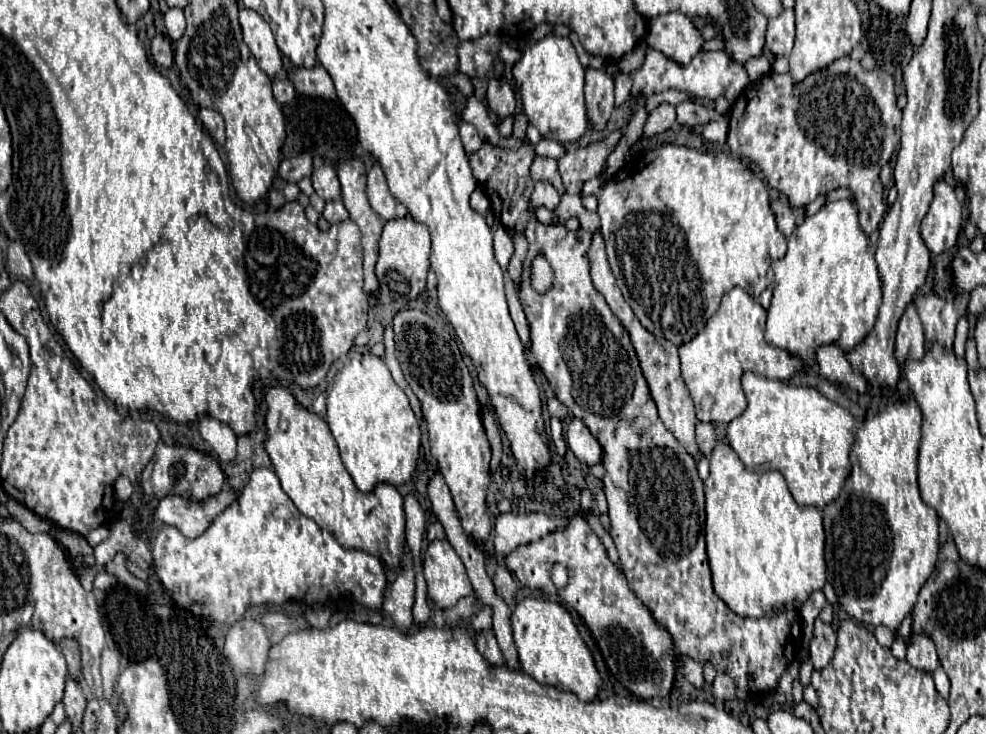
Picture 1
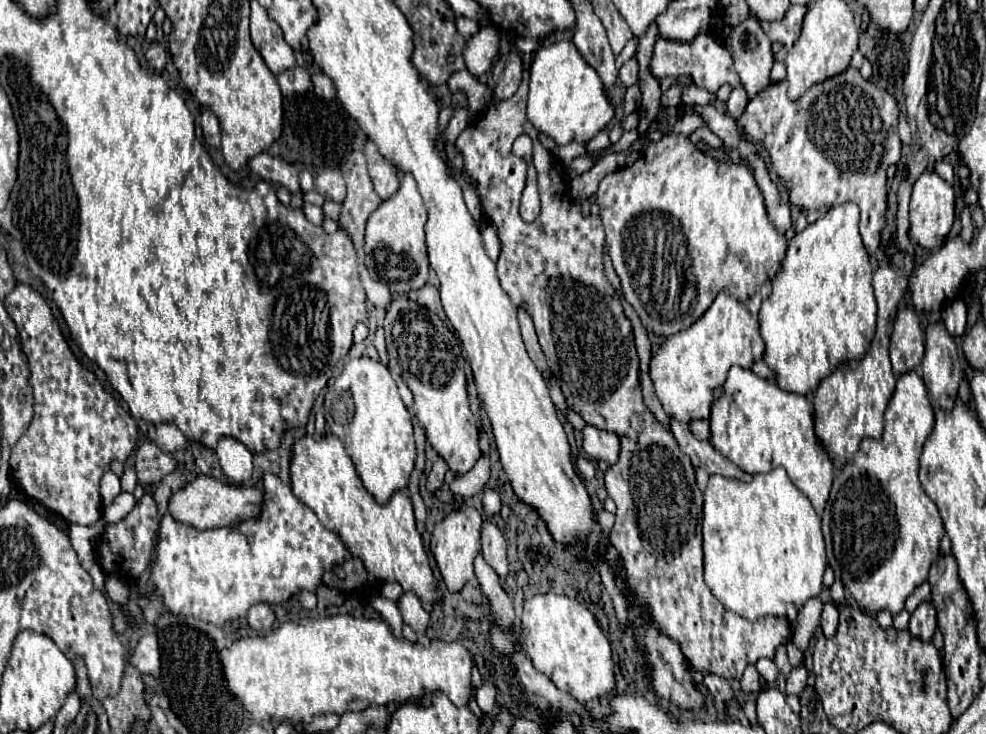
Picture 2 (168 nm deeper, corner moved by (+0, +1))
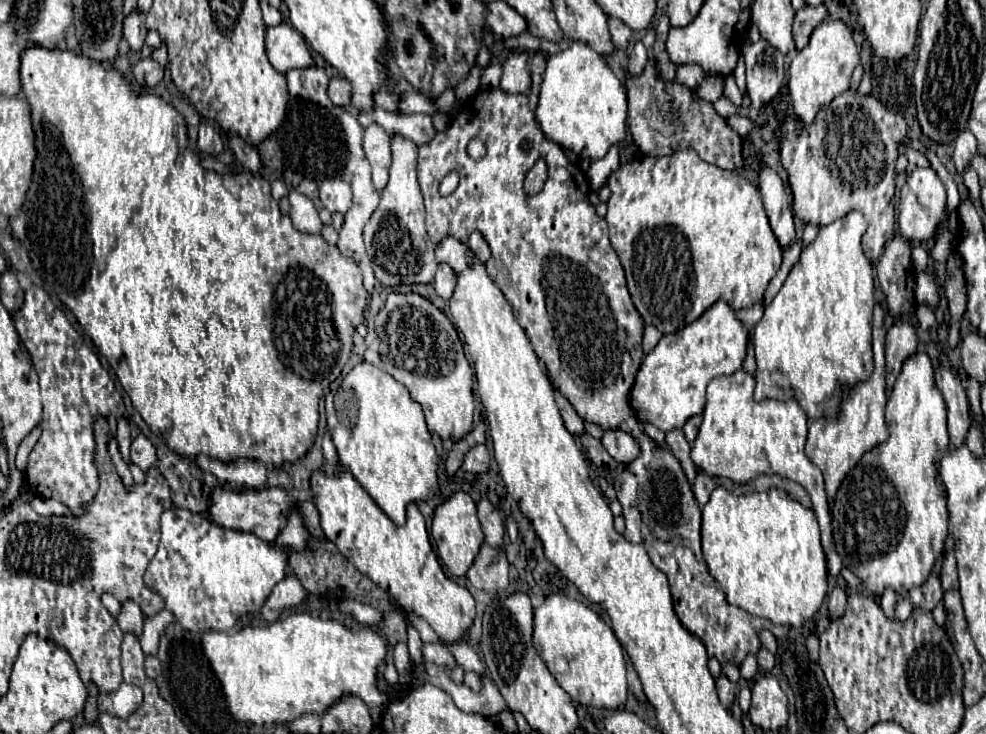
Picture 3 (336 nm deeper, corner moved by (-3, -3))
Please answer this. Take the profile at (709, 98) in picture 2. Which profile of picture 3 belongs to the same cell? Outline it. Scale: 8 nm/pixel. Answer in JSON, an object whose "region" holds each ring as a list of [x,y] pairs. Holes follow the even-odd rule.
{"region":[[[734,75],[726,77],[726,85],[724,85],[722,97],[726,97],[730,103],[734,103],[734,105],[740,109],[740,105],[742,105],[742,93],[738,91],[738,87],[736,87],[736,83],[734,83]]]}

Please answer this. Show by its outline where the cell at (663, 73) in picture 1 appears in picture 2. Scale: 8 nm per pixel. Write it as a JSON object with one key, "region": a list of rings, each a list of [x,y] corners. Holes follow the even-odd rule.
{"region":[[[699,33],[693,41],[687,41],[687,43],[685,41],[669,41],[669,39],[659,37],[655,43],[655,51],[653,51],[651,71],[657,79],[669,77],[669,75],[673,75],[673,77],[689,75],[697,87],[703,87],[707,91],[717,91],[725,83],[729,83],[733,87],[741,85],[729,51],[723,45],[719,45],[719,41],[713,33]]]}

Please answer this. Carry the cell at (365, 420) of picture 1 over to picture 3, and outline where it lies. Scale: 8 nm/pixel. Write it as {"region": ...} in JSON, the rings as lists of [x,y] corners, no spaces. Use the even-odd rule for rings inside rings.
{"region":[[[358,363],[344,377],[332,407],[328,405],[326,421],[340,463],[350,469],[396,525],[404,525],[406,505],[426,499],[438,481],[436,449],[420,405],[410,399],[406,387],[390,373],[370,363]]]}

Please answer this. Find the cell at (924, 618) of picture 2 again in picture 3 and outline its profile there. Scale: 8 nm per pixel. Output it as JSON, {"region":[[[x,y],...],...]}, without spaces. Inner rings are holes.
{"region":[[[930,575],[924,585],[914,587],[910,591],[910,603],[916,609],[932,611],[940,599],[942,599],[942,587],[940,587],[940,579],[934,577],[934,575]]]}

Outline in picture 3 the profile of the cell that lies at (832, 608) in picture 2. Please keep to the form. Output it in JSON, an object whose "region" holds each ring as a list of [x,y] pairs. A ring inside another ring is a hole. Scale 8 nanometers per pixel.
{"region":[[[834,587],[834,591],[830,593],[830,599],[828,599],[828,611],[830,611],[830,619],[836,619],[836,617],[842,617],[844,615],[844,609],[846,609],[846,591],[842,587]]]}

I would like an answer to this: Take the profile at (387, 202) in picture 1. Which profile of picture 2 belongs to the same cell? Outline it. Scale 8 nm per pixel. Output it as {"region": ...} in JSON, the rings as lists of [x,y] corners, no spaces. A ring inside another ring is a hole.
{"region":[[[367,139],[365,141],[365,147],[363,147],[363,153],[367,157],[367,165],[369,165],[369,175],[373,179],[373,185],[375,185],[375,193],[385,199],[385,197],[391,197],[395,191],[397,191],[397,181],[399,181],[399,169],[389,163],[377,149],[377,145]]]}

